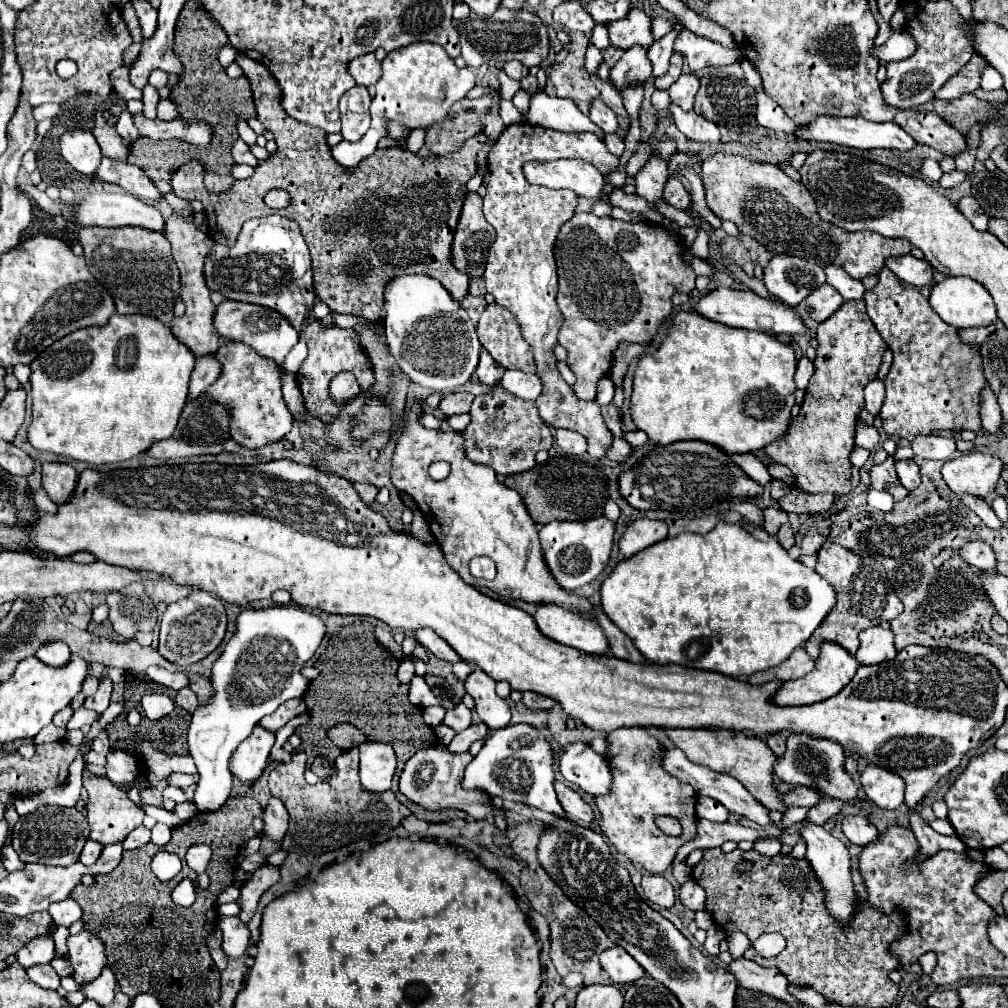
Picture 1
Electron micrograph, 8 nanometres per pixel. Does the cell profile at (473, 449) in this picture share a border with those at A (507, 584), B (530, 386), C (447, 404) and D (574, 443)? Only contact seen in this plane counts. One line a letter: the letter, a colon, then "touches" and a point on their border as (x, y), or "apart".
A: touches (476, 462)
B: touches (515, 395)
C: touches (471, 404)
D: touches (553, 438)

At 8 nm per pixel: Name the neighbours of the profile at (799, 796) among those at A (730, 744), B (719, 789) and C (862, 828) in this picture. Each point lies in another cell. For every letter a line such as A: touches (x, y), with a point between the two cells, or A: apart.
A: touches (784, 802)
B: apart
C: apart

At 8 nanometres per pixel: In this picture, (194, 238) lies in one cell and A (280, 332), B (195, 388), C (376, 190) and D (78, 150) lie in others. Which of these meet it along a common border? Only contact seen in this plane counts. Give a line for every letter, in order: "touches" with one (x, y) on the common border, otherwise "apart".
A: touches (213, 325)
B: touches (204, 356)
C: touches (209, 236)
D: apart

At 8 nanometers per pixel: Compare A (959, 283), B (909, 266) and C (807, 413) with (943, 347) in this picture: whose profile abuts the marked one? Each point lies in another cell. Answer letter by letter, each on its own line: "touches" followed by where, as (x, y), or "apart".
A: touches (940, 317)
B: touches (899, 278)
C: touches (873, 324)

